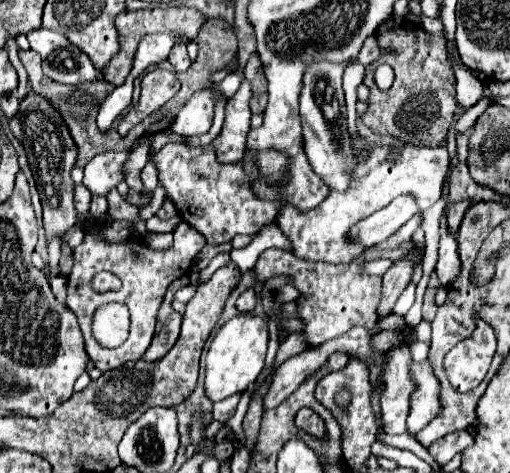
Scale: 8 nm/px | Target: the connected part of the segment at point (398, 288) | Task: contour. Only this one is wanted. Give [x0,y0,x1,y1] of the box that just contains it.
[376,249,420,319]

